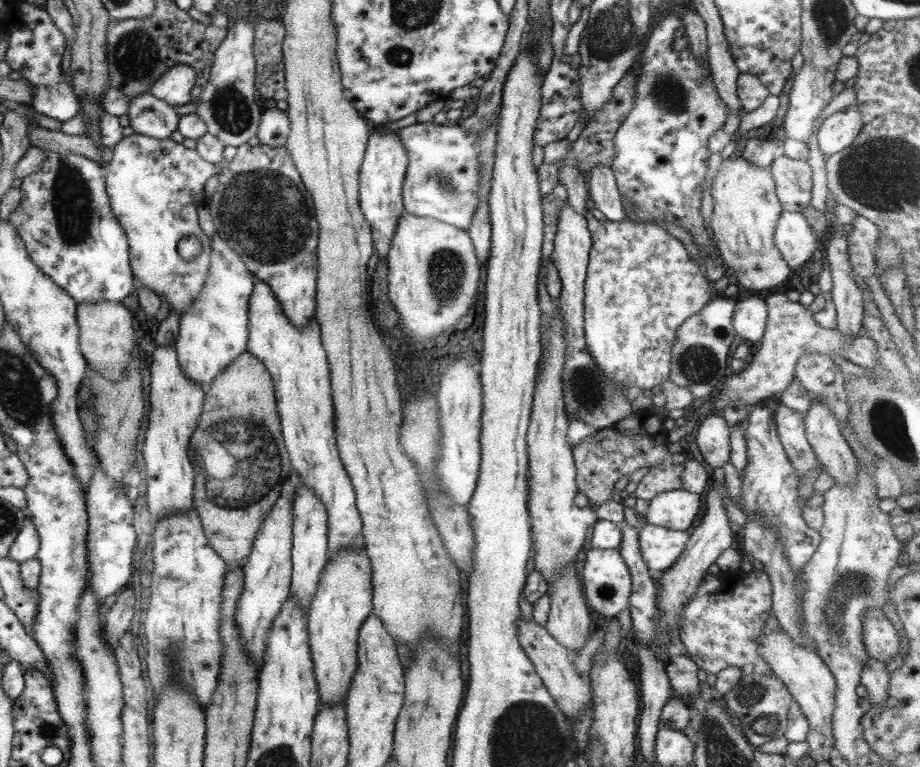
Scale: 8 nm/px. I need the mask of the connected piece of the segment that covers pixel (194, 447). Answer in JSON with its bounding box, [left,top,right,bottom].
[189,351,291,568]

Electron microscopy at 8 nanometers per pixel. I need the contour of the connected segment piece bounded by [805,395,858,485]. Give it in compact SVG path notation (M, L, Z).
M812 395L812 404L805 414L805 433L808 442L814 449L821 466L824 466L826 472L834 478L836 483L843 485L853 485L857 479L857 462L858 459L854 456L852 449L842 436L840 425L836 416L832 414L832 410L828 410L828 406L822 402L821 398Z

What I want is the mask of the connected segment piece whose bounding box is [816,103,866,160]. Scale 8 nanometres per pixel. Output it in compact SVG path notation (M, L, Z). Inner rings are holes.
M859 103L825 118L816 131L824 160L850 146L865 123L859 111Z

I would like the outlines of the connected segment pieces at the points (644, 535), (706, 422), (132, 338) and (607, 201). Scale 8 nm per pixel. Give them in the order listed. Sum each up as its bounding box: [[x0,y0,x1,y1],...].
[[639,523,688,570],[696,415,731,468],[76,302,137,382],[587,166,627,222]]

